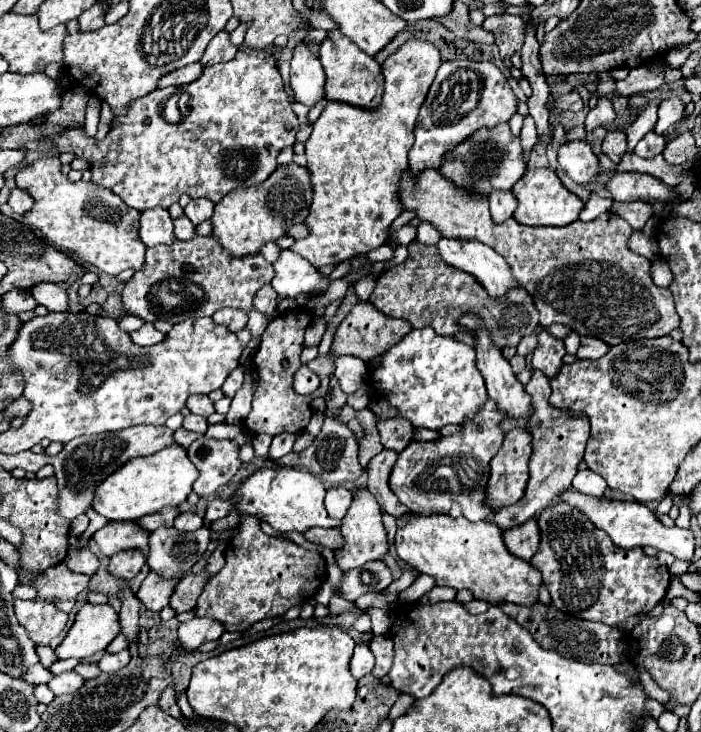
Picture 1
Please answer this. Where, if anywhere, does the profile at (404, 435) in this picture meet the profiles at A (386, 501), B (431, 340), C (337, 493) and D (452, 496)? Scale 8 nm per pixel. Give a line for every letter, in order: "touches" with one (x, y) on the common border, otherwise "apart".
A: touches (392, 449)
B: touches (407, 420)
C: apart
D: touches (406, 446)

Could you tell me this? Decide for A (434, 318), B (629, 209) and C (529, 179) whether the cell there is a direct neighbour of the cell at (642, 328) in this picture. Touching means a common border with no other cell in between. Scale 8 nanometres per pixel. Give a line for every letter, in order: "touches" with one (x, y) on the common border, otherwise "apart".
A: touches (533, 301)
B: touches (624, 219)
C: touches (542, 225)

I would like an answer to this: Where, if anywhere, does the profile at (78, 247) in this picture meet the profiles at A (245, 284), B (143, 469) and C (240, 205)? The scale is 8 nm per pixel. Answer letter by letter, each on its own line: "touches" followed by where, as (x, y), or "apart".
A: touches (144, 262)
B: apart
C: apart

